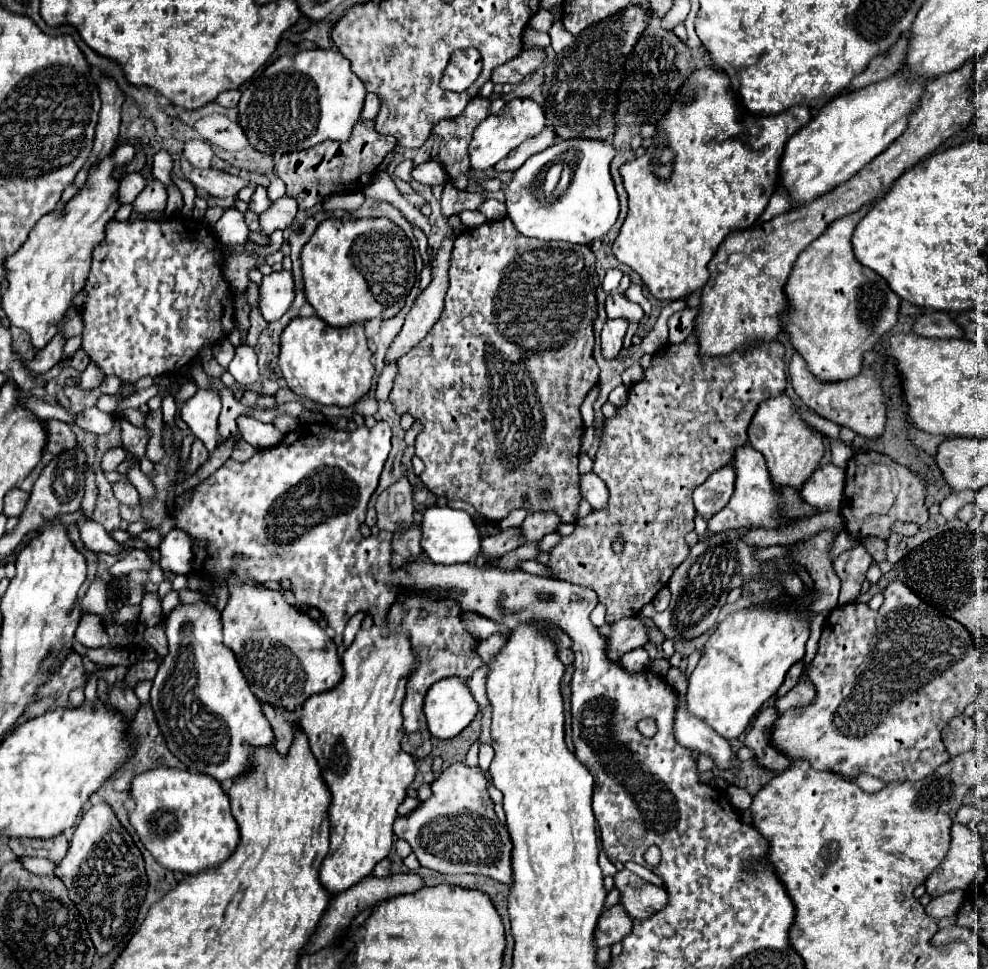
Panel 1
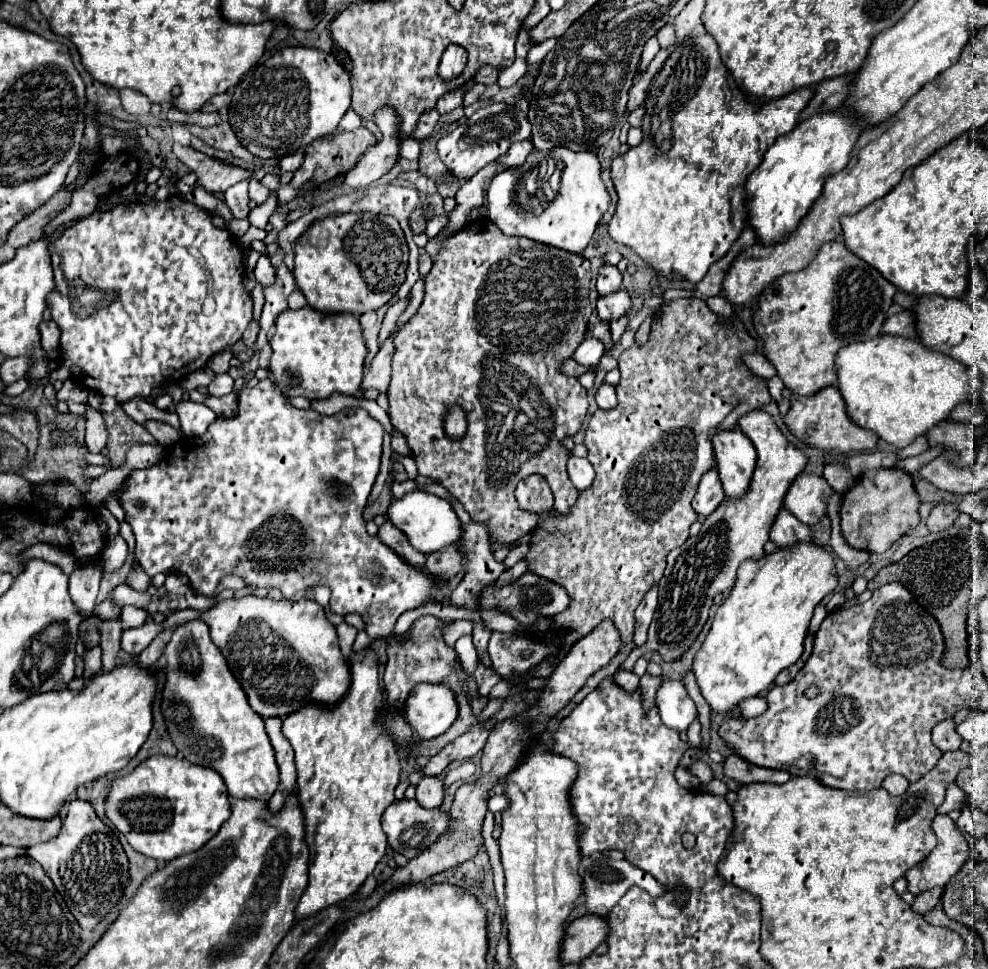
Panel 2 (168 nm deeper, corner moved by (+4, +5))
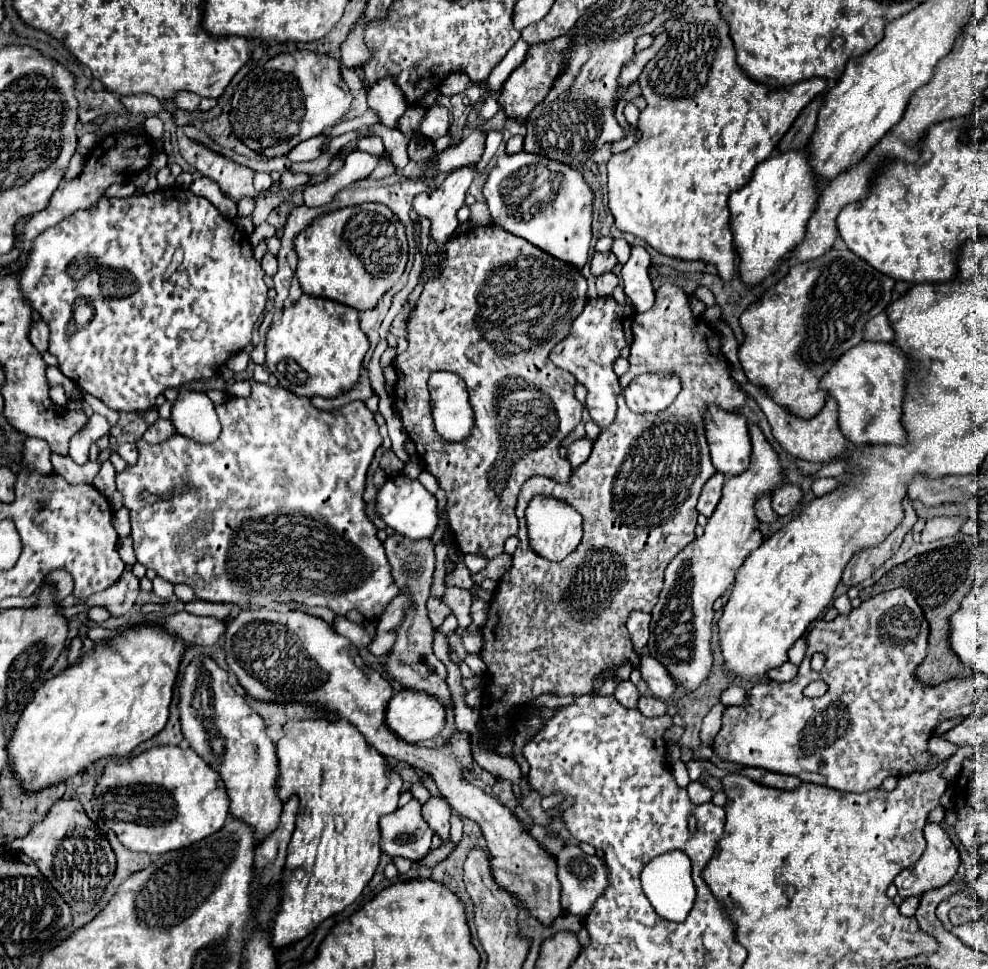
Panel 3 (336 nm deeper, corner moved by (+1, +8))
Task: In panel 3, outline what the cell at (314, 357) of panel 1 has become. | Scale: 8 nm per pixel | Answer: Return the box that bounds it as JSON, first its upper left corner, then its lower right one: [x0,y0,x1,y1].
[267,295,369,397]

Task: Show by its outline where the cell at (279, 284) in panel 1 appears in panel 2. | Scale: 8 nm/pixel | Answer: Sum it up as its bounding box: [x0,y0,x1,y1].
[254,256,276,286]

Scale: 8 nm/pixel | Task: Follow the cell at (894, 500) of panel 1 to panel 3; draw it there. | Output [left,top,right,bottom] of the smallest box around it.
[843,497,917,585]

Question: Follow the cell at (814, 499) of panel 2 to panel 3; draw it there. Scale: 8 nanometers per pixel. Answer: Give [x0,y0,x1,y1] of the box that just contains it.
[771,485,803,515]

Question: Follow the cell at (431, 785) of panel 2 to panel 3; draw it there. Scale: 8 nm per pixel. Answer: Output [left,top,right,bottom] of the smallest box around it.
[423,797,451,839]

